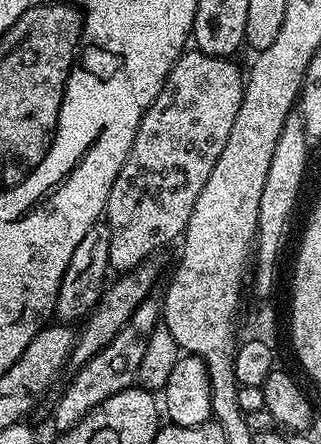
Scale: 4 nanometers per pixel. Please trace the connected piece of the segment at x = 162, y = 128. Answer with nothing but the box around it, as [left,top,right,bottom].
[108,50,242,273]

